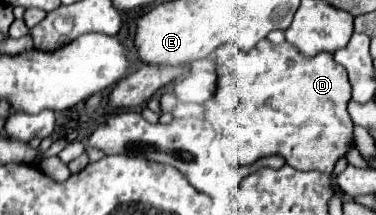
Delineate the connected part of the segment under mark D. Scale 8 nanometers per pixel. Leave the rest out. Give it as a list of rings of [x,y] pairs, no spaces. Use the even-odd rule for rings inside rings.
[[[263,39],[259,41],[259,45],[247,53],[241,53],[235,45],[223,45],[215,51],[215,59],[217,59],[217,93],[205,103],[207,107],[207,119],[217,123],[227,137],[233,139],[235,143],[235,157],[233,157],[233,163],[235,165],[251,165],[263,157],[269,157],[269,155],[281,155],[287,165],[299,169],[299,171],[321,171],[321,173],[333,173],[333,167],[335,167],[335,161],[347,153],[351,141],[353,141],[353,121],[347,113],[347,101],[351,99],[351,85],[347,81],[347,73],[343,73],[343,67],[341,65],[335,65],[335,61],[331,61],[331,53],[317,53],[315,59],[307,61],[307,57],[299,57],[299,51],[295,51],[293,45],[287,45],[287,43],[281,43],[281,45],[273,45],[271,41]]]

